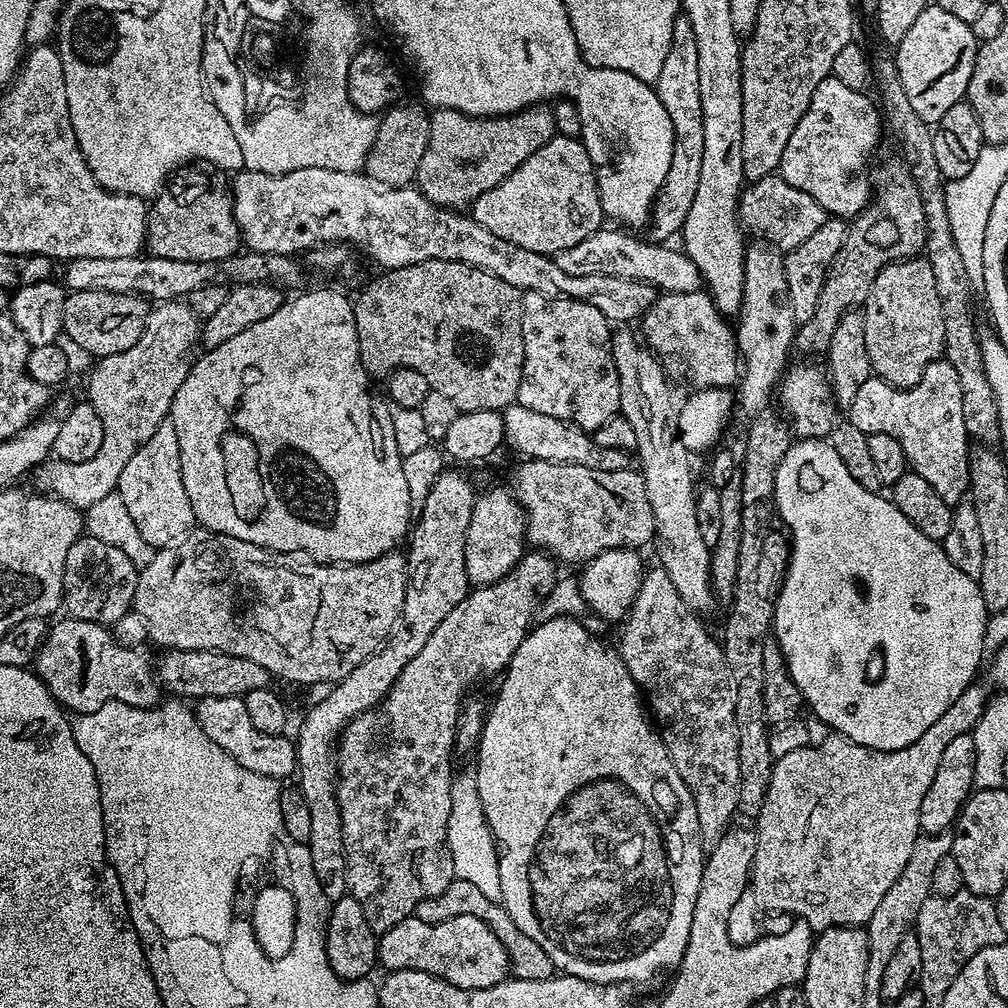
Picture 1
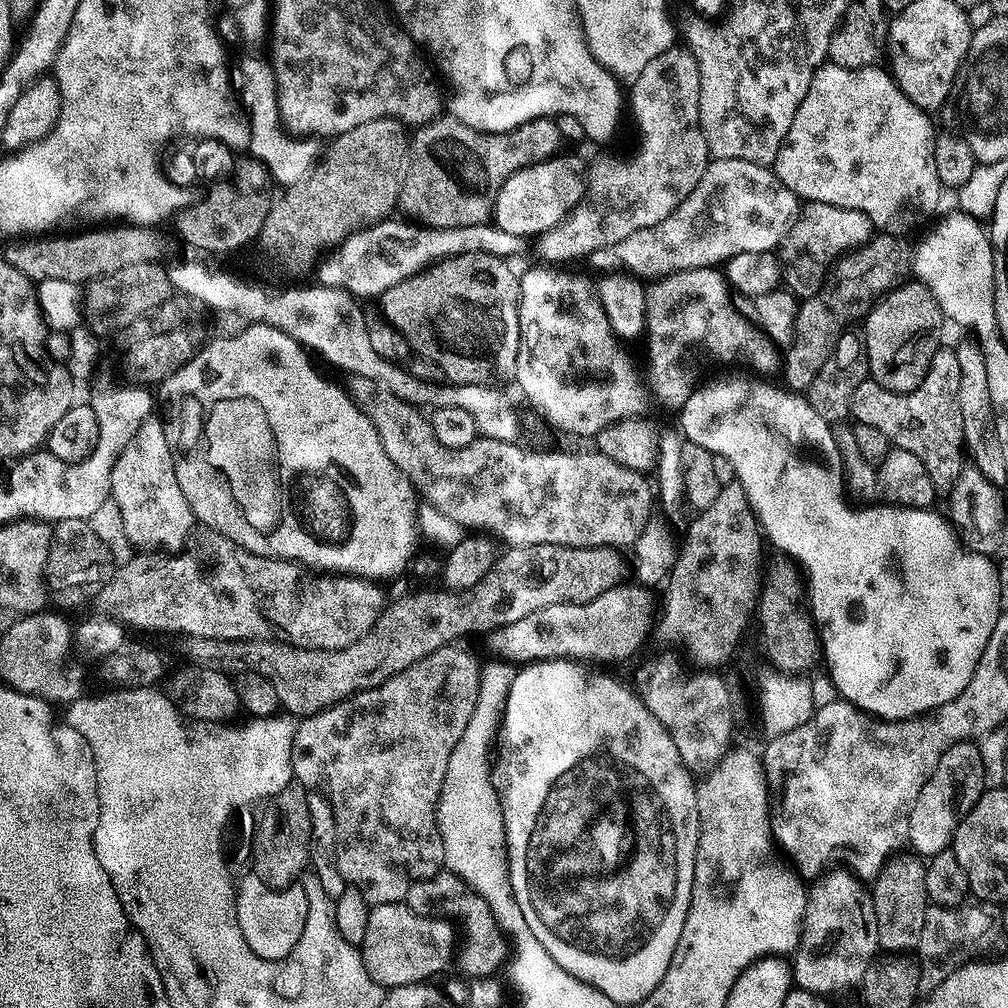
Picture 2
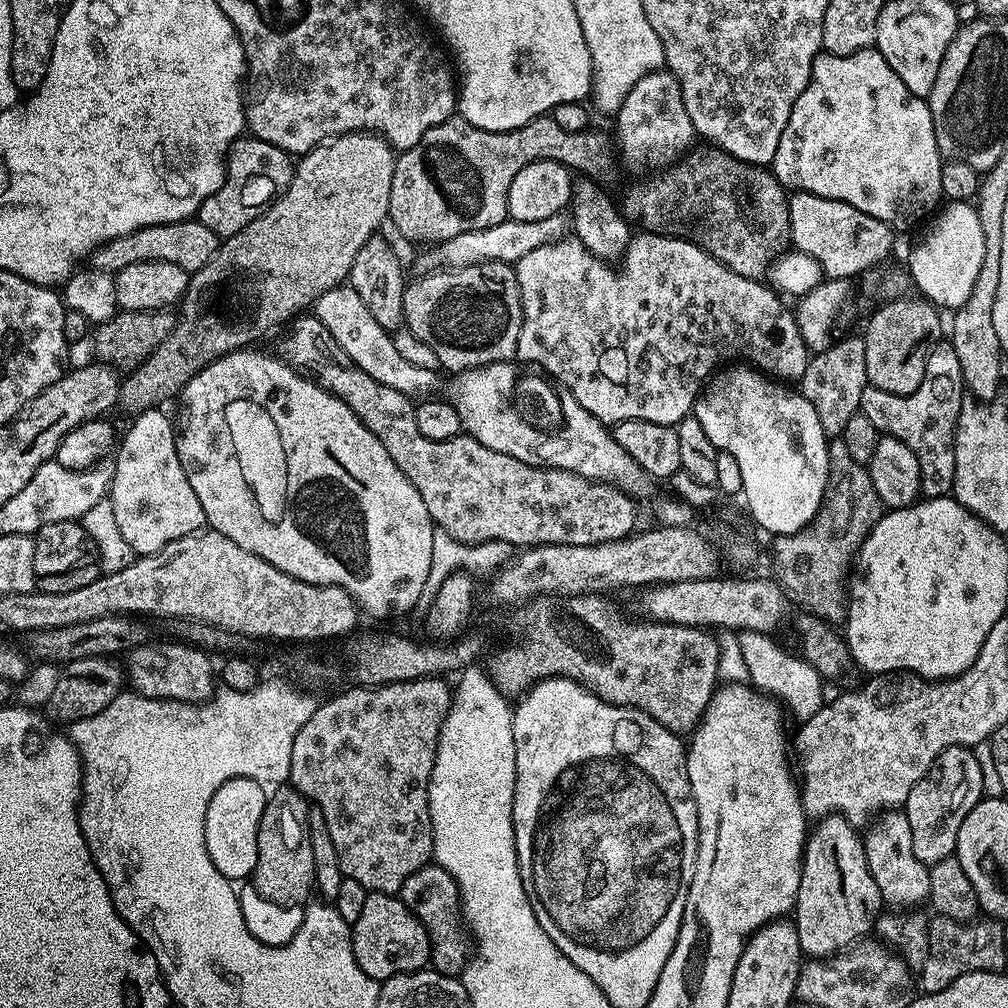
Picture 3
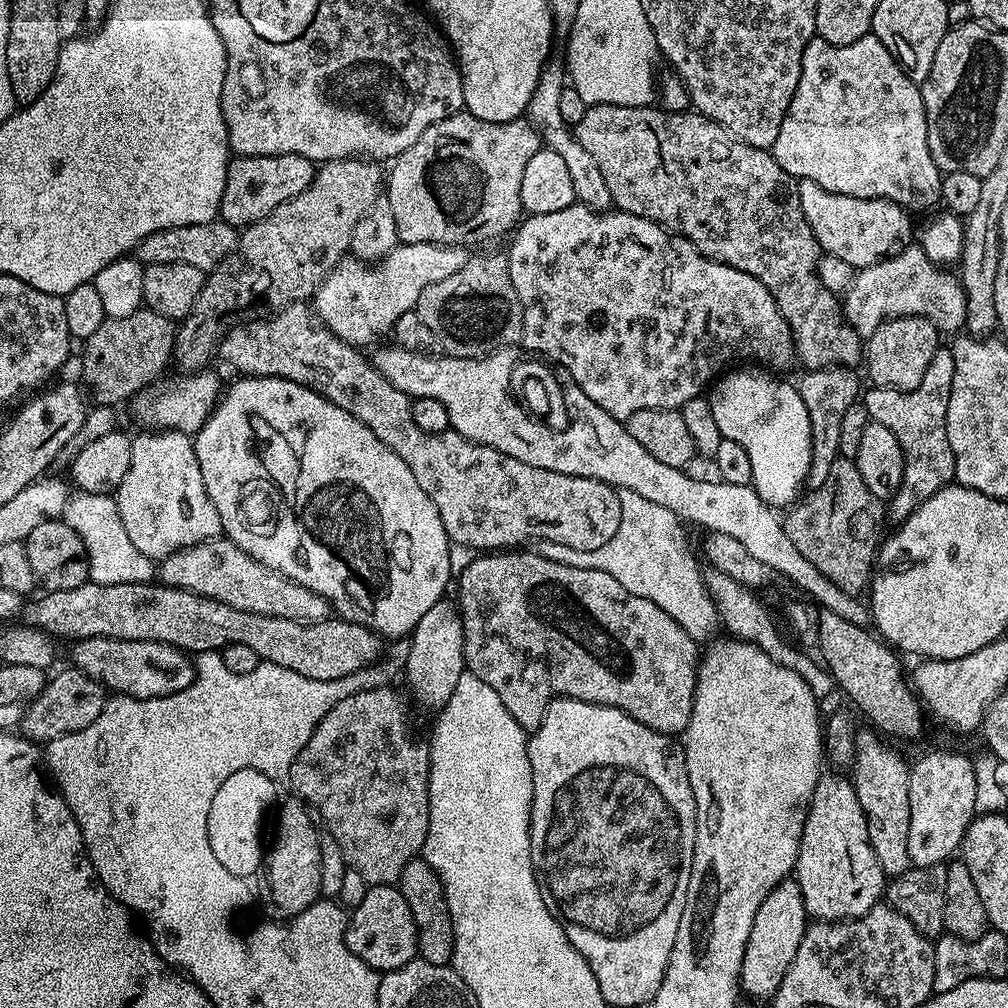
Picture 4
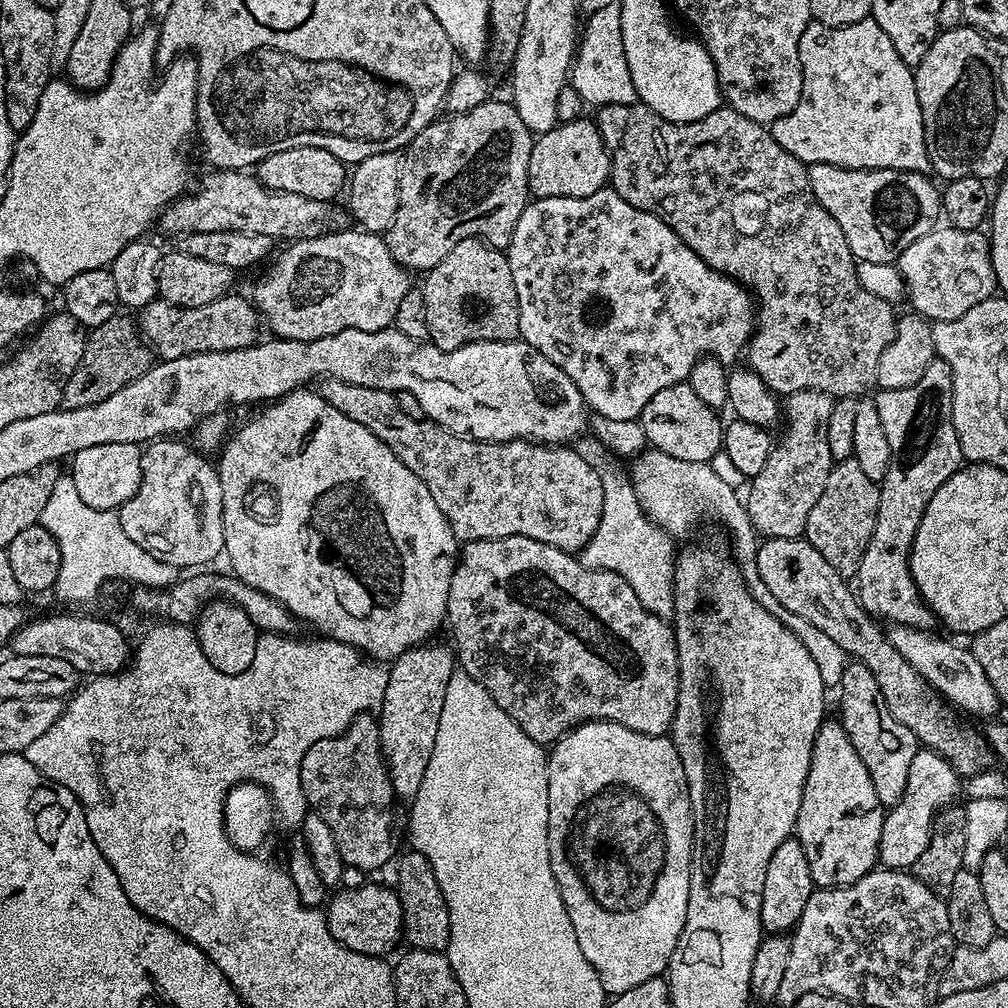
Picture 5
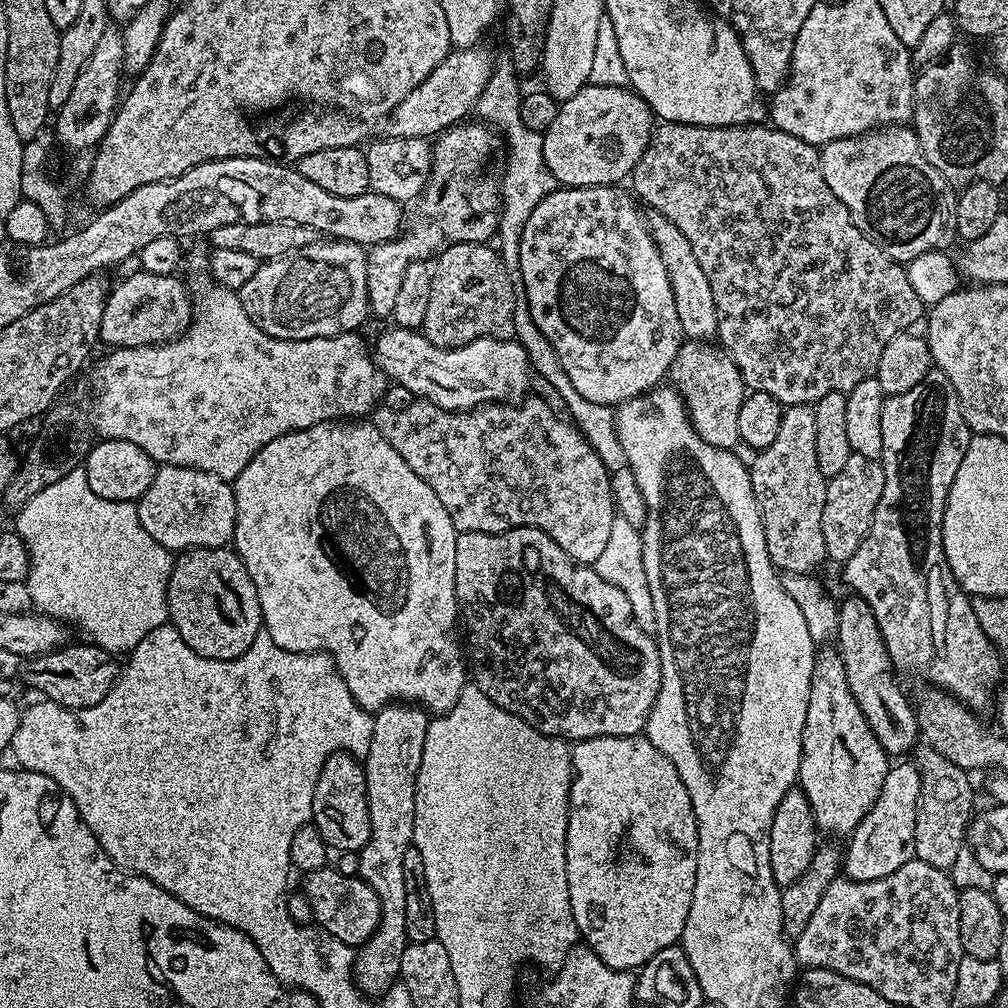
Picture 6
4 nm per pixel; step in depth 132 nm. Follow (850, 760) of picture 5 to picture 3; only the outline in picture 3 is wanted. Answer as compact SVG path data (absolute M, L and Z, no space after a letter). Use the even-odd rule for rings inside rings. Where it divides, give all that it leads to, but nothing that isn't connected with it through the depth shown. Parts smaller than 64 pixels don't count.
M827 817L816 833L807 837L804 845L804 865L800 868L800 885L796 895L794 923L801 953L808 958L831 958L863 941L868 931L875 929L881 915L882 901L878 882L868 869L864 841L857 829L843 817Z

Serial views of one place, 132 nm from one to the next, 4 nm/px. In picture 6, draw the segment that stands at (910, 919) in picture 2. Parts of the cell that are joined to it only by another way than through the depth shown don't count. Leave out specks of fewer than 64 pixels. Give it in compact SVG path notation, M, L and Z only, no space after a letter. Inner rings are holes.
M848 594L844 601L839 601L838 607L838 628L834 644L839 651L841 662L844 663L846 682L850 682L850 694L854 694L874 738L878 738L889 757L903 757L900 756L903 752L911 753L917 747L920 727L916 721L915 707L910 700L908 704L903 690L896 685L896 680L892 677L894 665L888 657L882 630L870 606L861 596Z

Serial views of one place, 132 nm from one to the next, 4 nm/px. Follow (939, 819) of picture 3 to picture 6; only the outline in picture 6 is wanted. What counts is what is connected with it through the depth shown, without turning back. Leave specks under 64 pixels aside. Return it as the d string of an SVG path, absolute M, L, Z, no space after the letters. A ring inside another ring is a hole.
M896 762L889 767L874 806L865 814L854 835L847 841L848 852L846 848L842 872L849 880L886 878L886 874L894 874L898 866L906 866L906 862L915 857L914 826L920 797L920 775L915 763L900 763L904 762Z

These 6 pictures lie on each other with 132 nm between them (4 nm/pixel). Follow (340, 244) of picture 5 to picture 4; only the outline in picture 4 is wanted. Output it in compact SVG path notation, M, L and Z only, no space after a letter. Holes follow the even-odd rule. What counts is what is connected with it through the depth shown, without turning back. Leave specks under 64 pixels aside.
M397 243L375 266L345 255L312 293L311 311L340 340L353 346L368 344L383 332L391 333L399 316L415 309L422 290L462 270L469 255L467 247L455 244L402 243Z

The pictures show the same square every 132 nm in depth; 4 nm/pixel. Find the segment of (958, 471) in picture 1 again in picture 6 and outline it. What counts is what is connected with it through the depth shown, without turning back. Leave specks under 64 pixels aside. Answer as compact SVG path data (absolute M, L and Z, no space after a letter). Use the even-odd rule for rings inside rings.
M938 370L928 372L926 378L922 378L922 382L918 382L918 386L914 386L914 390L906 390L906 394L889 396L885 399L882 406L882 454L880 455L884 466L882 498L874 510L874 522L870 526L868 537L862 542L862 546L858 546L856 553L846 561L843 568L844 576L848 579L849 586L852 587L849 589L855 595L861 596L870 606L870 610L882 630L882 638L886 642L888 657L891 658L893 665L899 671L901 668L904 672L913 672L914 675L921 676L925 680L923 682L925 685L935 686L947 692L949 696L955 696L960 703L980 714L983 713L982 710L988 703L988 707L993 703L994 697L997 695L996 683L1000 680L1002 657L994 645L988 641L986 634L982 634L982 630L978 626L978 618L974 618L971 599L965 595L960 585L956 583L956 579L950 575L948 561L944 558L944 547L942 546L942 518L946 510L948 491L954 482L954 474L958 474L958 466L962 466L962 454L966 454L966 446L971 442L973 435L974 433L964 417L964 412L960 409L958 394L954 390L954 386L950 386L950 378L946 378L946 374L942 374Z

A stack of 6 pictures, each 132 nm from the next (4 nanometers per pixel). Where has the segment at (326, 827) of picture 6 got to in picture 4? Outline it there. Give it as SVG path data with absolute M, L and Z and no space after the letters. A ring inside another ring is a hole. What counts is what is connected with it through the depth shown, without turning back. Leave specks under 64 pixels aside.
M385 686L383 688L371 688L370 690L362 690L361 692L355 692L354 694L350 694L350 698L342 698L342 702L338 702L338 706L334 706L334 710L330 710L330 714L326 714L326 718L322 718L322 722L318 722L318 726L314 730L314 734L310 734L310 742L306 742L306 746L302 746L302 750L298 754L298 758L294 758L294 762L292 763L292 769L290 770L290 774L288 775L288 780L290 781L290 785L292 784L292 788L297 797L303 800L305 804L311 806L318 813L320 811L319 819L322 821L324 819L324 824L326 827L327 835L330 835L334 838L334 842L338 842L338 846L342 850L342 854L344 855L344 861L348 864L349 868L353 868L354 870L358 870L358 874L362 874L362 878L366 878L366 882L369 886L375 886L378 884L391 884L395 885L397 881L400 879L400 875L402 874L402 870L406 866L406 862L410 862L411 860L417 859L421 855L422 849L424 847L424 843L426 842L426 834L428 833L428 744L422 742L422 744L415 744L412 741L412 736L408 733L408 712L404 709L404 700L405 697L392 689L392 686Z

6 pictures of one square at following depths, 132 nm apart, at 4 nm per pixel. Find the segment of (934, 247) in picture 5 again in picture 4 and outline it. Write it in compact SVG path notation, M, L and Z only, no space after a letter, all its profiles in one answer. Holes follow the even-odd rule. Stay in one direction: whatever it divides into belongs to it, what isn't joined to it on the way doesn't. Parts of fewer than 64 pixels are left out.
M918 244L905 247L890 259L859 269L842 296L845 320L862 338L872 336L880 324L895 317L924 317L948 334L961 331L965 322L965 292L959 277L941 270Z

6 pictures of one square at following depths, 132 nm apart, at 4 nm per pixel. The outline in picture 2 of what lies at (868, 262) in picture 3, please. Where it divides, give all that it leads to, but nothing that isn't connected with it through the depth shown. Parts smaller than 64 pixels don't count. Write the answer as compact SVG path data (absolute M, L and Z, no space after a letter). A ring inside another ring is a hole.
M805 203L801 207L799 218L784 235L784 243L778 249L783 287L801 301L809 300L814 294L818 294L834 261L845 252L859 248L872 239L873 235L870 218L866 218L866 214L858 208Z

